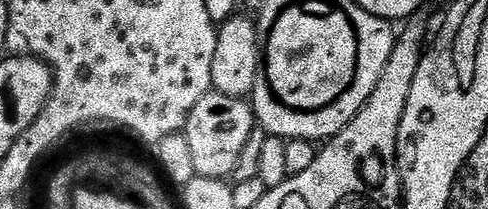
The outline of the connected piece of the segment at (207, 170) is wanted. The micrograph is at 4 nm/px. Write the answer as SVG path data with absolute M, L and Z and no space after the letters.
M213 90L194 109L184 127L183 135L190 145L190 157L194 161L197 176L202 179L227 180L232 174L234 165L238 165L238 157L250 139L250 133L257 130L256 112L252 110L247 98L235 99L226 97Z

